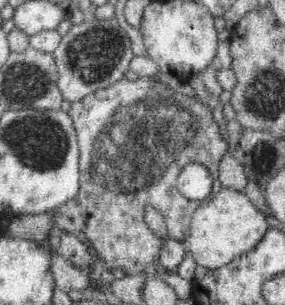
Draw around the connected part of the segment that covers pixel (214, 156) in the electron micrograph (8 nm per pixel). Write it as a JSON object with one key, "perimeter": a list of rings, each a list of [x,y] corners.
{"perimeter":[[[140,78],[137,81],[120,80],[107,89],[97,89],[84,99],[71,102],[68,113],[73,119],[77,144],[79,144],[80,190],[67,203],[51,209],[55,226],[64,232],[83,231],[91,242],[96,257],[104,259],[105,269],[121,269],[127,276],[143,273],[147,263],[157,262],[164,239],[159,238],[145,222],[145,209],[157,209],[164,217],[165,229],[178,240],[188,239],[190,217],[206,199],[191,201],[178,191],[177,181],[181,171],[187,165],[197,163],[209,169],[213,177],[212,189],[208,197],[221,191],[219,161],[229,153],[227,135],[221,134],[221,128],[213,118],[209,105],[196,101],[193,97],[178,93],[161,81]]]}

